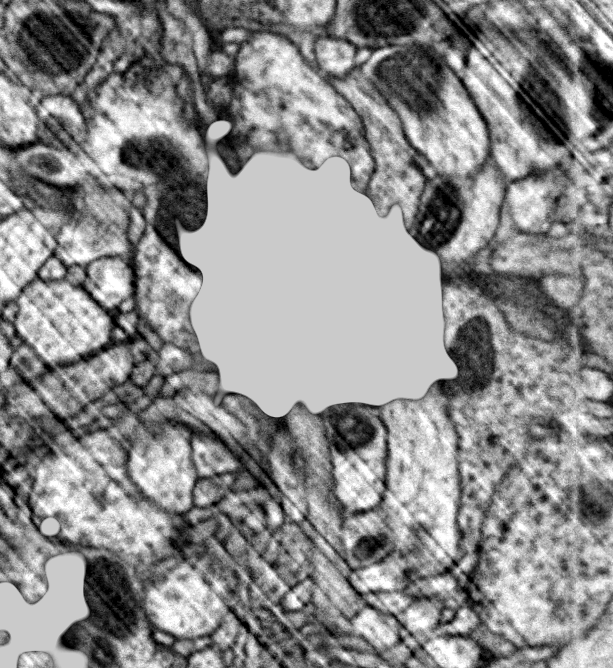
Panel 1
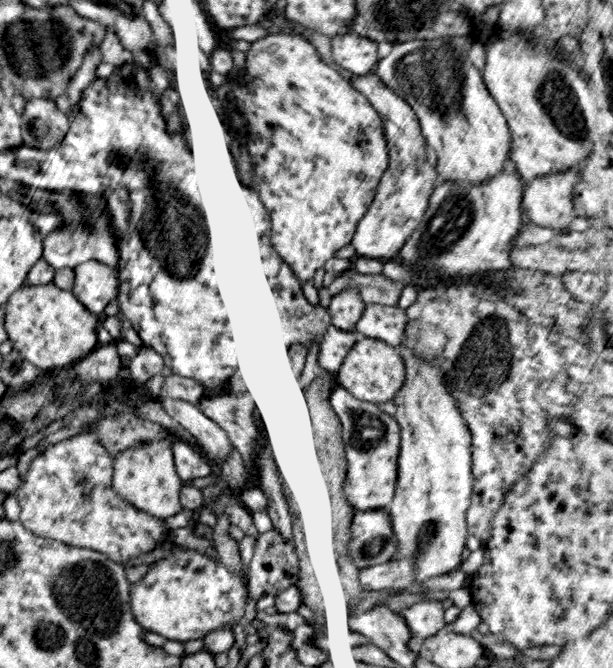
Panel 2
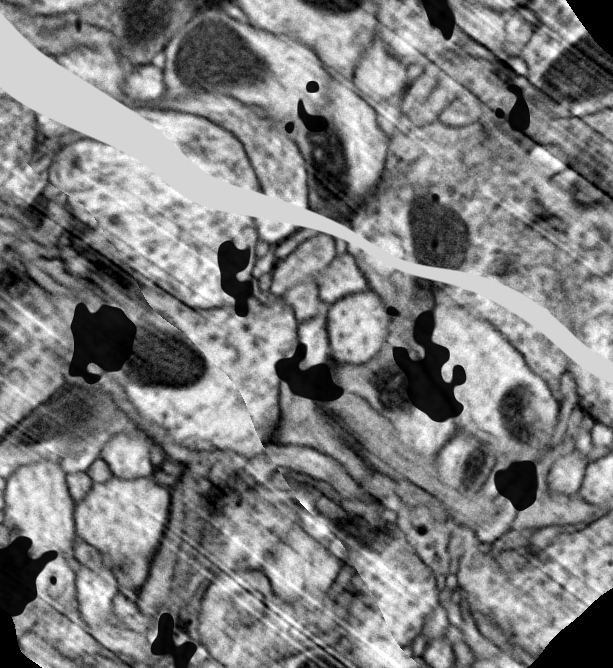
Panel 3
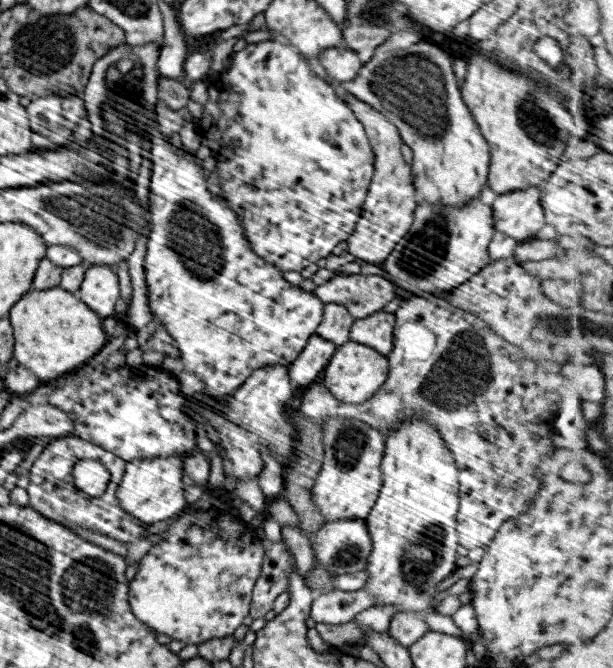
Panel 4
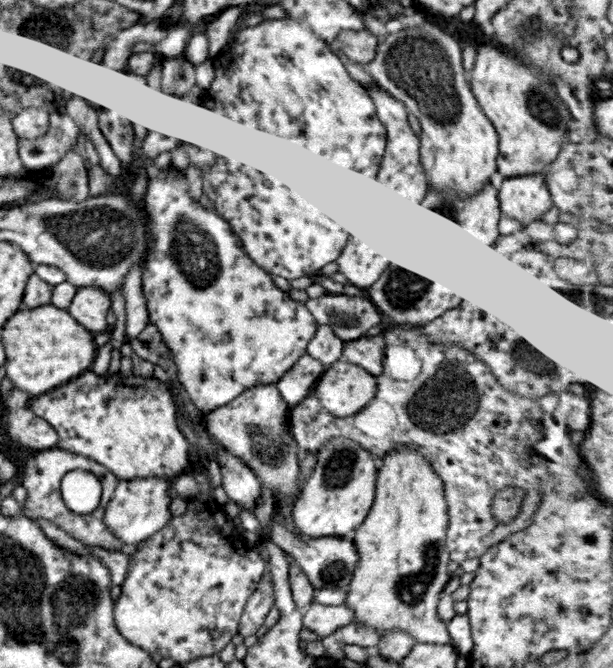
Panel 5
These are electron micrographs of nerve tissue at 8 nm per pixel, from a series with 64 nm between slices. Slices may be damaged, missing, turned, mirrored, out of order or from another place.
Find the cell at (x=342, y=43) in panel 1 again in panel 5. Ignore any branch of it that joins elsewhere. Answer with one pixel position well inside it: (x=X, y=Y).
(x=359, y=47)

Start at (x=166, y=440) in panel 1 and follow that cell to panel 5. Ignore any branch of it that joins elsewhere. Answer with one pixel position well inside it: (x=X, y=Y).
(x=138, y=509)

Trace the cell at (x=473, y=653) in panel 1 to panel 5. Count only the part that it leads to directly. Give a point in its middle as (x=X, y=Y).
(x=426, y=664)

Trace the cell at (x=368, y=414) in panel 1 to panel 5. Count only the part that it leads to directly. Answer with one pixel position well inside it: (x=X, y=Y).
(x=336, y=499)

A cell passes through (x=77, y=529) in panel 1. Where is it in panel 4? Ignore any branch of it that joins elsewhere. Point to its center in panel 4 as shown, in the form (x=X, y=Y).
(x=51, y=491)

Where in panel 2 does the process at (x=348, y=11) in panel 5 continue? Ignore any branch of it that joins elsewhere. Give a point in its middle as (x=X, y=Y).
(x=315, y=2)

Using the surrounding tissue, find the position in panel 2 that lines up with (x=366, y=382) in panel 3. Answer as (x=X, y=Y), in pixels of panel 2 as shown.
(x=350, y=414)

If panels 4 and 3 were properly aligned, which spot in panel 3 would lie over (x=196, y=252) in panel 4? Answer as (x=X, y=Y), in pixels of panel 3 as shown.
(x=174, y=368)

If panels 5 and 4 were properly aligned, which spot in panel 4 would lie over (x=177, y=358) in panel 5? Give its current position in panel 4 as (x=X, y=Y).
(x=182, y=347)

